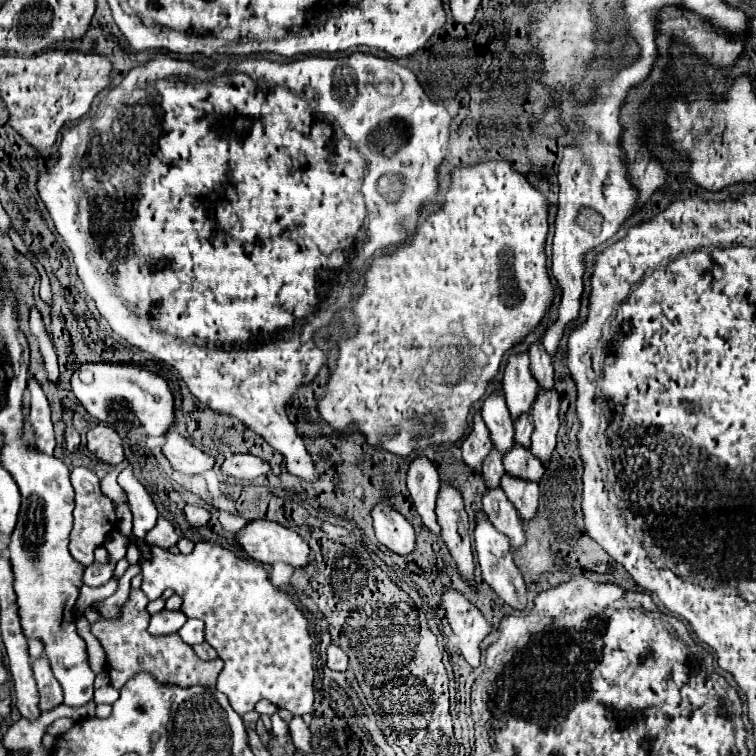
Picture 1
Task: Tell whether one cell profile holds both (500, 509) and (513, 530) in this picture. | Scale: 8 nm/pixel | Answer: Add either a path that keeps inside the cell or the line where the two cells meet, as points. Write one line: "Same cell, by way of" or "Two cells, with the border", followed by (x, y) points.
Same cell, by way of (503, 522)

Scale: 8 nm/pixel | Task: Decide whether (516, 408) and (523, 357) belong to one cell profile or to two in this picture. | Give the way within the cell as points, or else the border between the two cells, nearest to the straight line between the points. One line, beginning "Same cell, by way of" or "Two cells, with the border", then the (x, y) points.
Same cell, by way of (519, 389)

